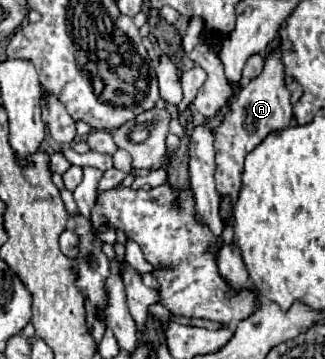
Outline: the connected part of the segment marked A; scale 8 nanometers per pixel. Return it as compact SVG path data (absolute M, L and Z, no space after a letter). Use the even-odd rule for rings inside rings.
M272 51L264 63L264 71L260 77L248 81L238 99L232 101L230 115L222 121L222 125L214 131L214 147L216 147L216 189L220 195L228 195L232 205L238 199L238 191L242 189L242 163L244 157L270 135L270 131L282 131L290 127L292 121L292 105L290 93L284 87L284 69L278 59L278 53Z

